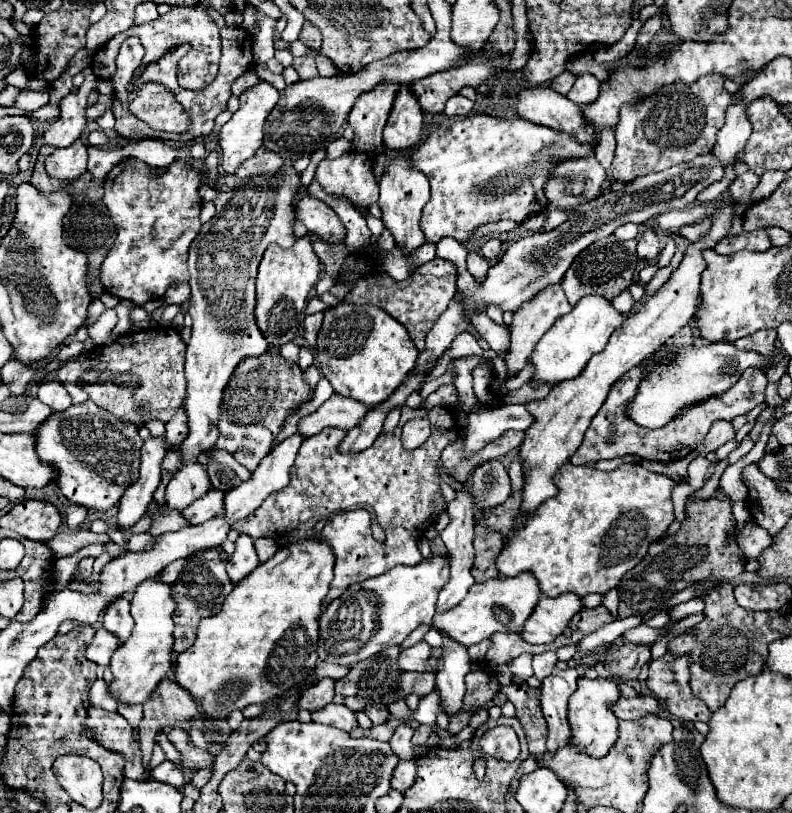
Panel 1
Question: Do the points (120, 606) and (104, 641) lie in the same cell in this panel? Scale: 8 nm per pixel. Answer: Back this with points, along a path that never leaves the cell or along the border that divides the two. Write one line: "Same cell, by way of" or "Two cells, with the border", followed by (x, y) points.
Two cells, with the border (101, 624), (103, 628), (106, 628), (106, 631), (112, 632), (114, 635), (117, 635), (118, 643), (120, 643)

